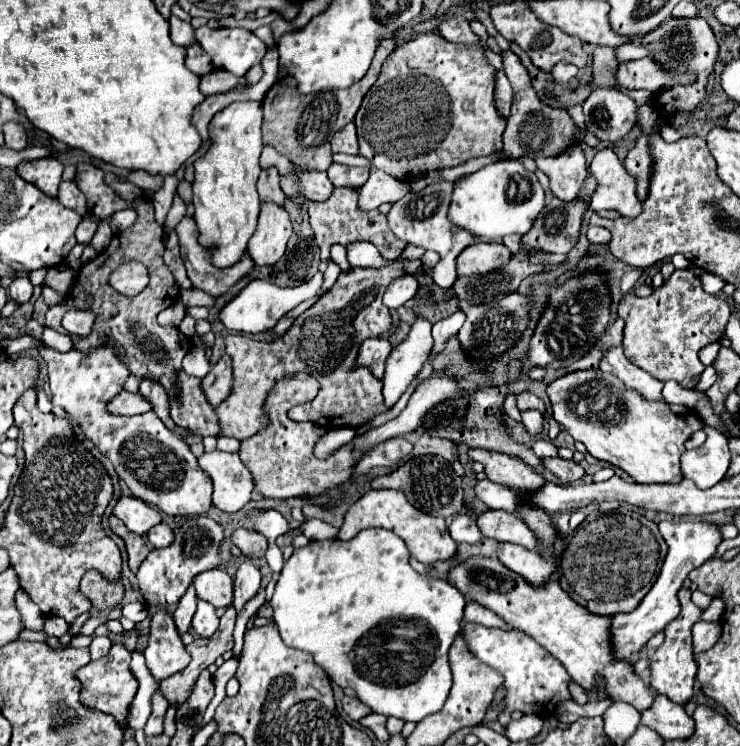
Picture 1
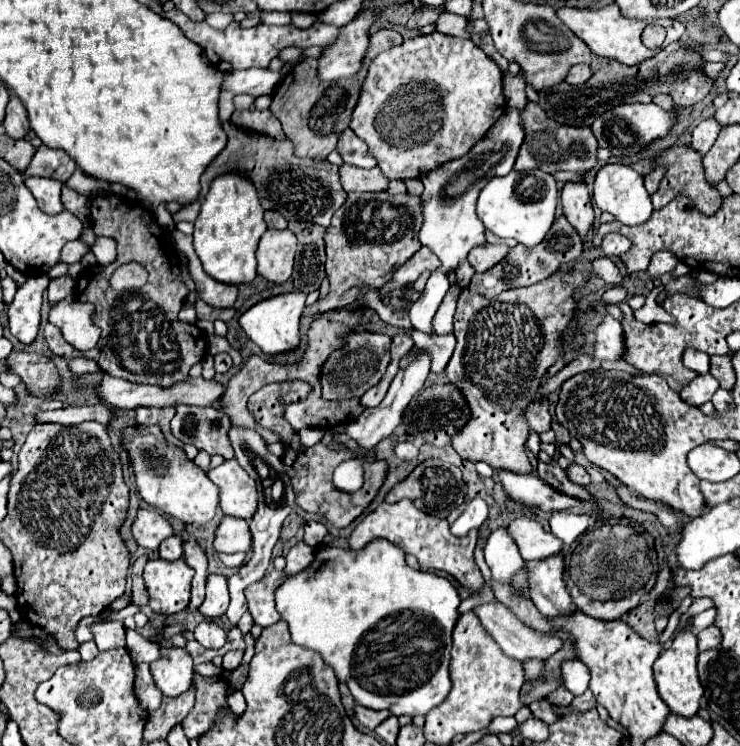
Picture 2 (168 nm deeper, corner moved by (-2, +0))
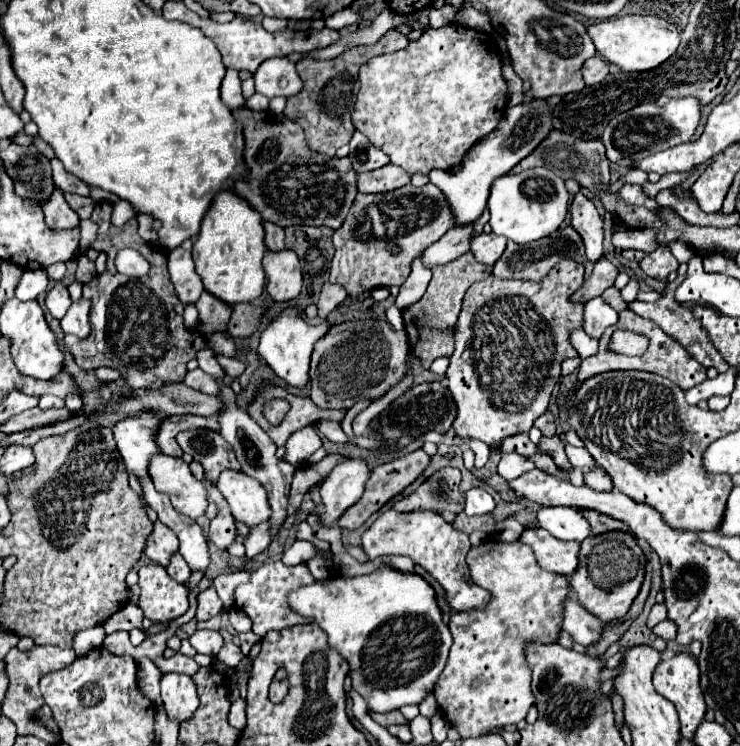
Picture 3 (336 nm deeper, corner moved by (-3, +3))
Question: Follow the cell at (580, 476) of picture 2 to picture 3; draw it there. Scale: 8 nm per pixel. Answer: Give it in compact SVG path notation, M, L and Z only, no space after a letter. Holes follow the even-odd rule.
M594 470L584 474L584 484L590 486L592 490L612 490L610 476L604 470Z

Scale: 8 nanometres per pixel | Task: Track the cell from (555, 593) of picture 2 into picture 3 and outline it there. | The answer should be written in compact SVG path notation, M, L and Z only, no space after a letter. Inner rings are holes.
M572 596L564 598L562 628L574 638L574 642L578 642L582 646L590 646L590 644L598 642L602 626L604 624L594 614L584 610L584 606L580 606L578 600L574 600Z

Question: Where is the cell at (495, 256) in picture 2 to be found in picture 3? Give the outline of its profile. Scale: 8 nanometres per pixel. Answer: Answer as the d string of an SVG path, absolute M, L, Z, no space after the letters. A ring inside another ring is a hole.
M480 234L470 244L474 258L480 264L488 264L488 266L492 266L502 256L504 248L506 248L506 238L496 234Z

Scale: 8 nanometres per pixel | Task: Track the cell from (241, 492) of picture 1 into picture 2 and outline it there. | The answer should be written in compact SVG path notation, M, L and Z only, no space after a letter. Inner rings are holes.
M231 459L223 465L211 469L207 477L219 487L219 505L223 513L239 519L251 519L257 509L257 489L255 481L247 473L243 473L243 467Z

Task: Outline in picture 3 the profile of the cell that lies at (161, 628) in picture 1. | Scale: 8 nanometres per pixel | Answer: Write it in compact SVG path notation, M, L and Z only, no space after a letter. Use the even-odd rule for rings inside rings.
M166 672L162 674L160 686L162 686L162 702L166 708L166 714L178 722L192 718L198 706L198 694L196 694L196 684L192 676Z

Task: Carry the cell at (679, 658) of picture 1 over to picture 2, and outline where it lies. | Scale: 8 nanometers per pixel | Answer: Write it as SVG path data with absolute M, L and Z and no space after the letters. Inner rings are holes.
M687 627L685 631L681 631L669 649L665 649L659 659L653 663L653 673L655 673L655 683L659 689L661 699L669 705L669 709L679 715L679 717L693 717L699 711L699 701L703 697L703 687L699 683L699 675L697 675L697 637L693 635L693 631Z

